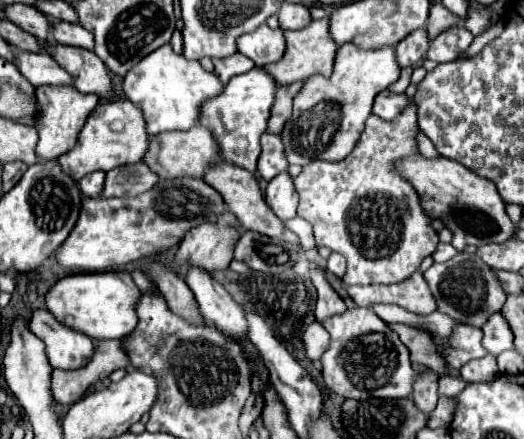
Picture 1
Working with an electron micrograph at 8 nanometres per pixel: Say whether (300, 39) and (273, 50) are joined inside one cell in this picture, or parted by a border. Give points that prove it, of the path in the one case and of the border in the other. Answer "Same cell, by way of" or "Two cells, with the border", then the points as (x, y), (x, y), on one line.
Two cells, with the border (262, 68), (263, 66), (272, 64), (273, 62), (278, 62), (283, 57), (283, 54), (286, 50), (286, 40), (284, 37), (284, 31)

